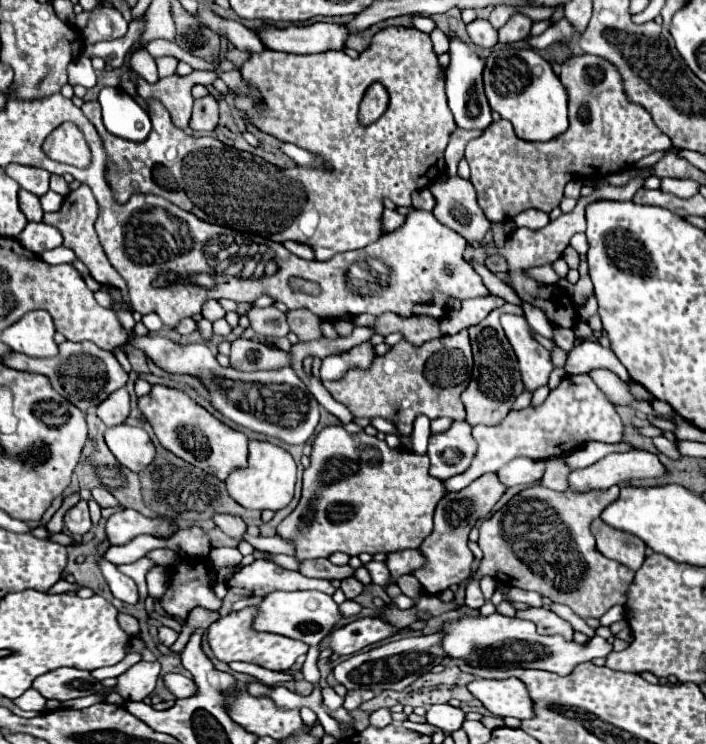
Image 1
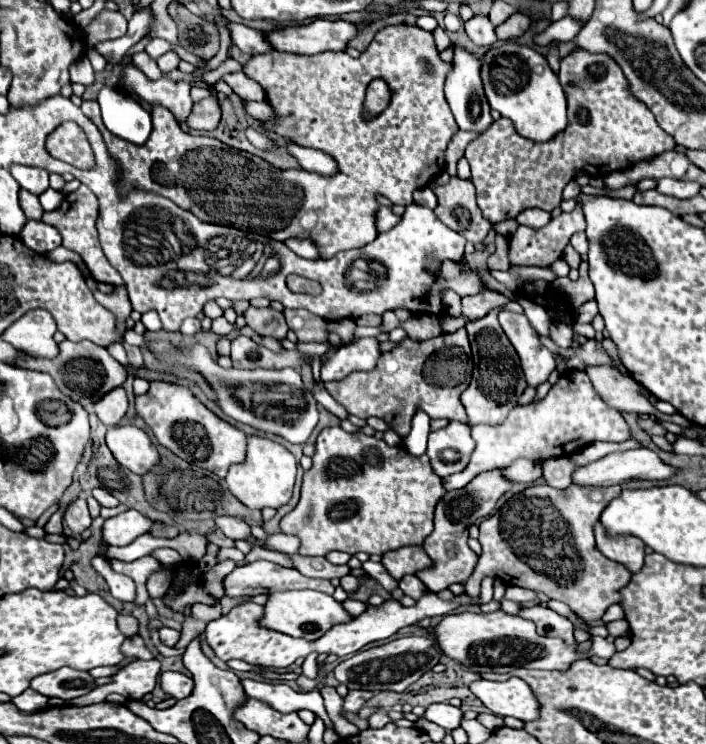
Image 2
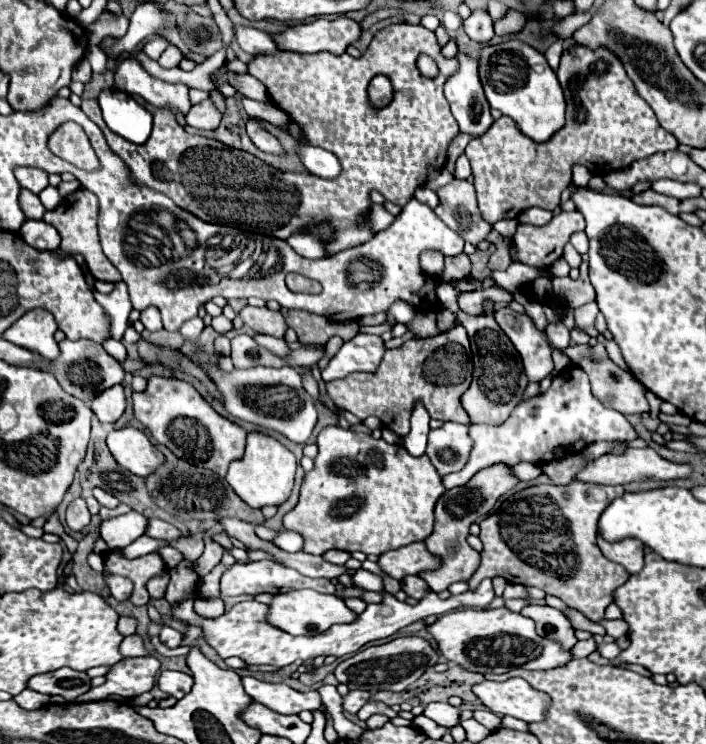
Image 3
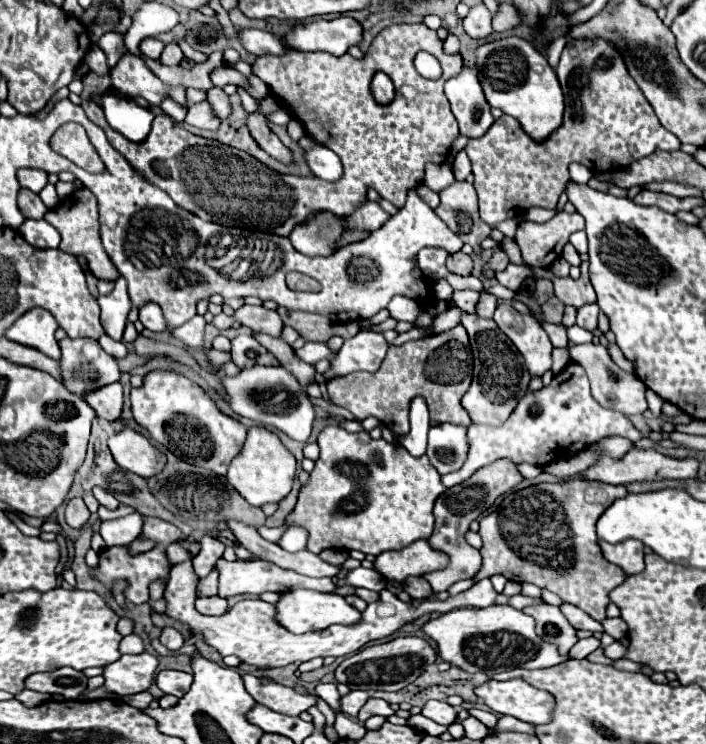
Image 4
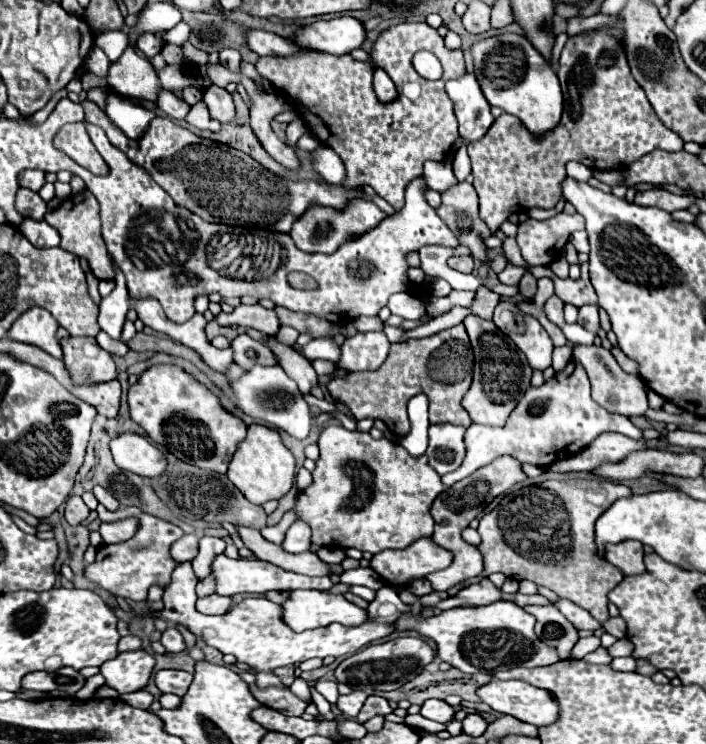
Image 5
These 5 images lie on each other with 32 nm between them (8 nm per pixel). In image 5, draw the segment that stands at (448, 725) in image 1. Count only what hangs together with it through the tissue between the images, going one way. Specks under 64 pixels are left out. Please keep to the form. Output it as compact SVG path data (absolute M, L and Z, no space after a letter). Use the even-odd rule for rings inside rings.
M430 698L422 704L422 710L420 714L428 720L434 720L434 722L442 722L442 724L448 724L452 718L454 718L454 712L456 708L452 708L450 704L446 704L444 700L436 700L436 698Z

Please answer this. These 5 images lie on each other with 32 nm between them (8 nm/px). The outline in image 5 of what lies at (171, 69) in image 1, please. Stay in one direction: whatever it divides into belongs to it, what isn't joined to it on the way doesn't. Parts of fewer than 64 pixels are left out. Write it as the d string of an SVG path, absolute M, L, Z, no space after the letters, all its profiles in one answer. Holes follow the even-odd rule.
M164 44L162 48L162 56L168 64L180 64L180 46L174 44Z

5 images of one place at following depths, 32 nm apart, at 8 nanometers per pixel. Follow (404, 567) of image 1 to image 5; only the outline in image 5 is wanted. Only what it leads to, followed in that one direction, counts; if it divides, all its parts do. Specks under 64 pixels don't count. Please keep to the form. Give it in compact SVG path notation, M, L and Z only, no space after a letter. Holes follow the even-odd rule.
M430 536L420 538L404 550L384 550L372 556L370 568L386 584L408 586L412 580L426 578L432 572L450 566L450 552L440 548Z

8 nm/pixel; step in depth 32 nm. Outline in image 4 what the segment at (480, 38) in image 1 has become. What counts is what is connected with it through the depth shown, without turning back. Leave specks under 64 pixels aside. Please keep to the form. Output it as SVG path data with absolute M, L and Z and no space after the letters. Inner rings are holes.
M476 4L470 8L468 16L464 18L464 30L472 36L472 38L486 38L492 32L490 26L492 14L484 4Z

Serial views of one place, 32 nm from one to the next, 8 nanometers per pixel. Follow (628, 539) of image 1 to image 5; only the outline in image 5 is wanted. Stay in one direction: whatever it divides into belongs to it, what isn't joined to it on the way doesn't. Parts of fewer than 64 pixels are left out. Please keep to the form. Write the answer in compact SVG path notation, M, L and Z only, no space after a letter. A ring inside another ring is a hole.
M624 540L618 544L606 546L606 560L616 566L622 574L642 574L644 562L642 562L642 544L638 540Z

